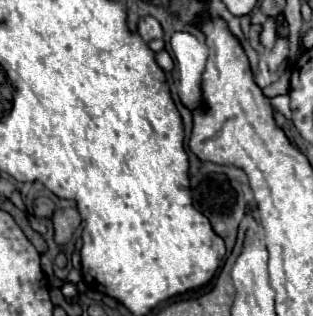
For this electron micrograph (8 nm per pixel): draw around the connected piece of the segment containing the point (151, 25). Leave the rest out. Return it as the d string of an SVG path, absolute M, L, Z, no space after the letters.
M142 17L142 19L138 21L138 33L140 33L140 37L142 37L146 43L152 41L152 39L160 39L160 37L164 35L160 23L158 23L154 17Z

